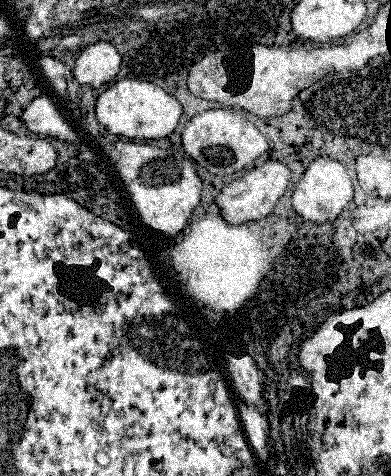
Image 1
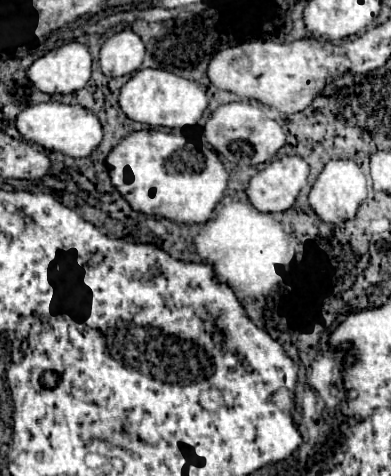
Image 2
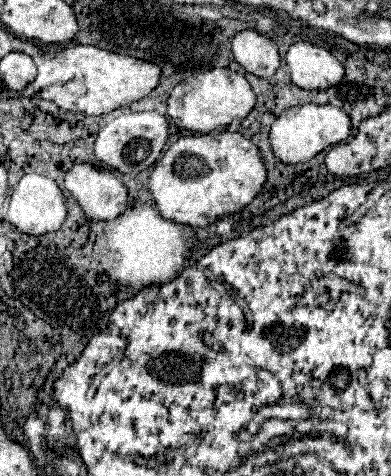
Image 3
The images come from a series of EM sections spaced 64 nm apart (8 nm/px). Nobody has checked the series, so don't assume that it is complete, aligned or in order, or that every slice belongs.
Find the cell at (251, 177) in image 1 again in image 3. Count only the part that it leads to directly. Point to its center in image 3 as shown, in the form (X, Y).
(97, 190)

